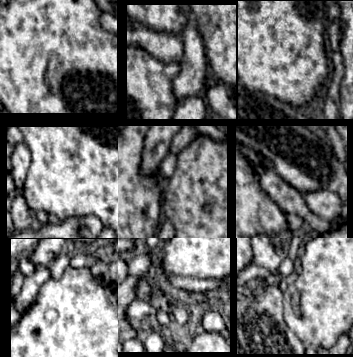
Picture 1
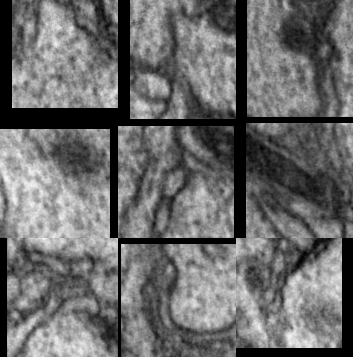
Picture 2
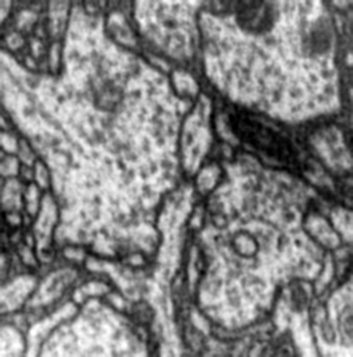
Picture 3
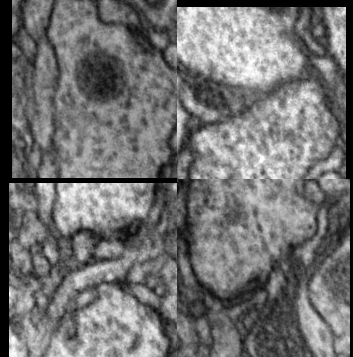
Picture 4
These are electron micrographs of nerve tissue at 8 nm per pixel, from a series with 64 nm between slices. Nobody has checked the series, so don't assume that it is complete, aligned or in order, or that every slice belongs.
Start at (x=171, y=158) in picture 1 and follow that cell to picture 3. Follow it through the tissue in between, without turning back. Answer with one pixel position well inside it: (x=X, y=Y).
(x=197, y=219)

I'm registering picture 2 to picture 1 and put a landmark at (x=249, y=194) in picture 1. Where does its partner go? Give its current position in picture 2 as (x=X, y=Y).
(x=255, y=231)

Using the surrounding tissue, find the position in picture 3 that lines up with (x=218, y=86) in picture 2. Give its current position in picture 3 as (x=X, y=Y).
(x=245, y=87)

